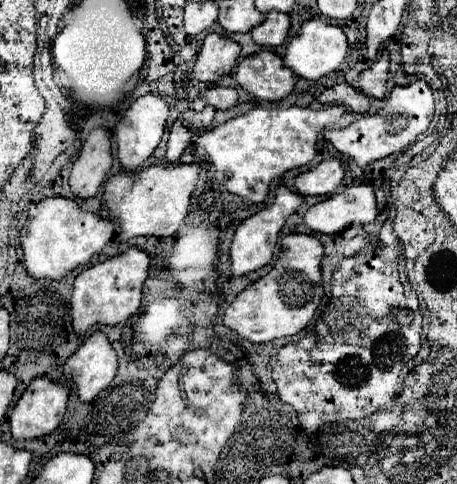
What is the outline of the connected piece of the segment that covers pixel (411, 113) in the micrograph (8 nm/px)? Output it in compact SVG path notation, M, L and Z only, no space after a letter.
M417 80L409 86L395 86L391 90L389 98L385 100L385 106L377 114L363 116L343 130L325 130L325 138L341 154L351 156L361 168L365 168L367 164L381 160L385 156L403 152L413 142L417 142L417 138L421 136L423 130L427 130L427 126L433 118L433 108L435 108L433 92L425 82Z

